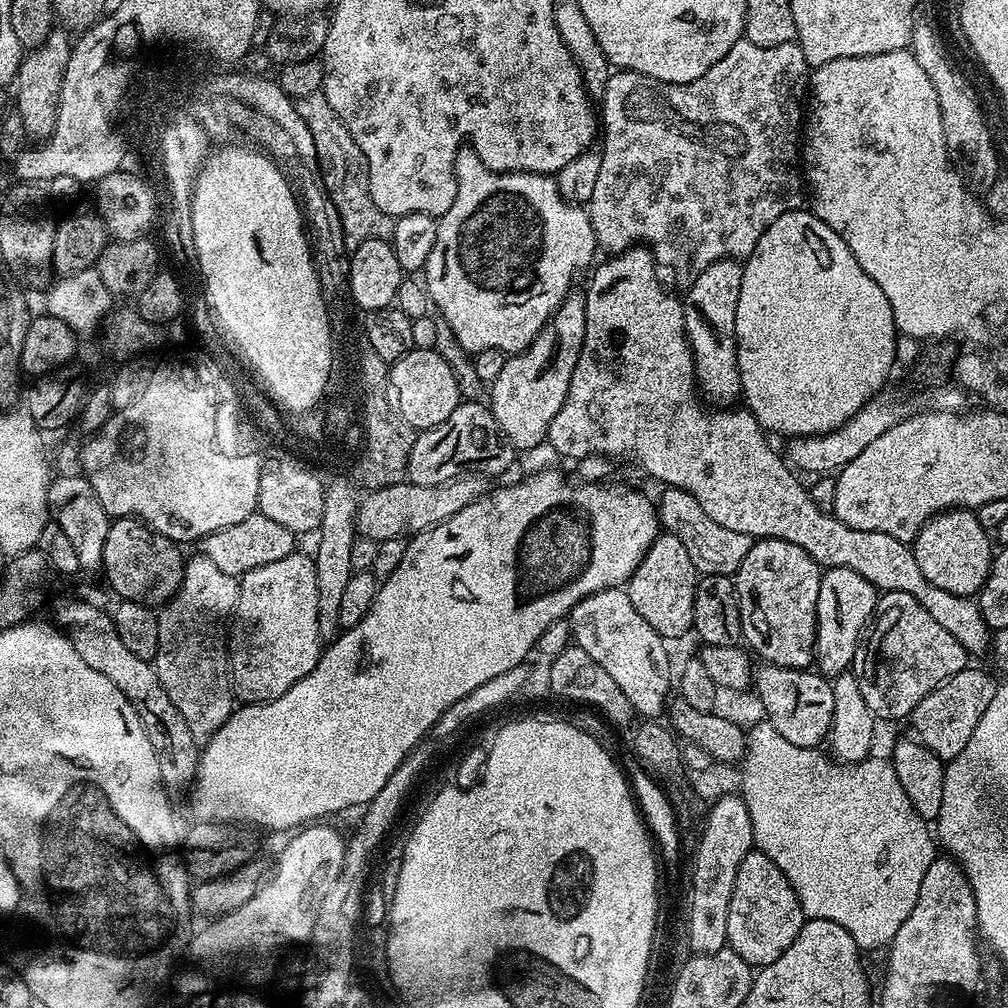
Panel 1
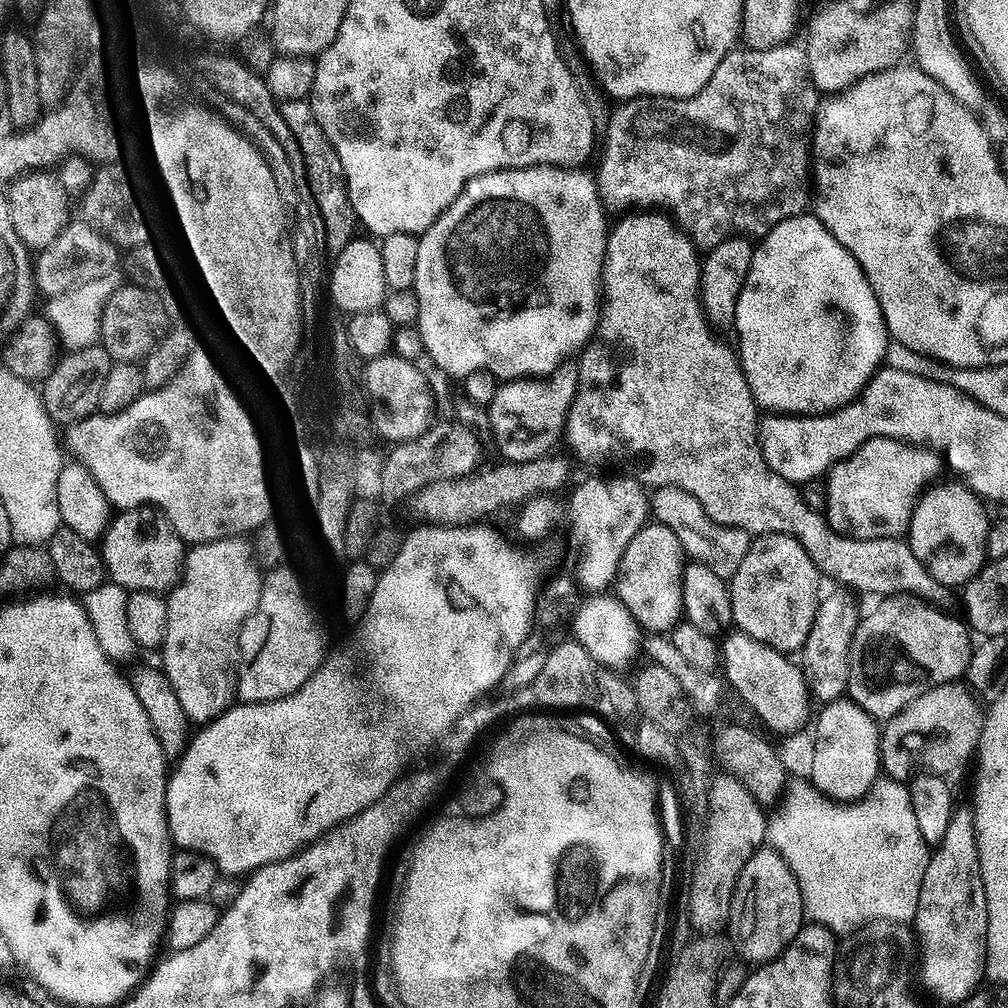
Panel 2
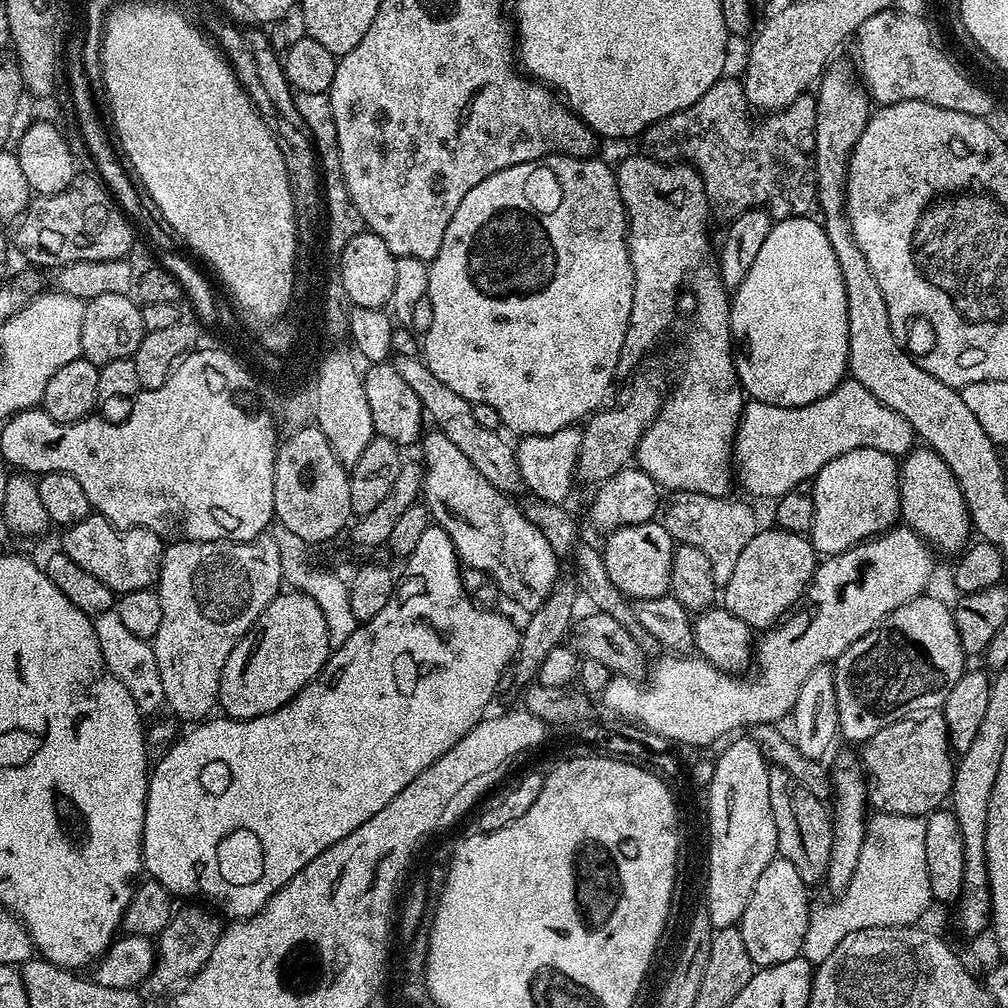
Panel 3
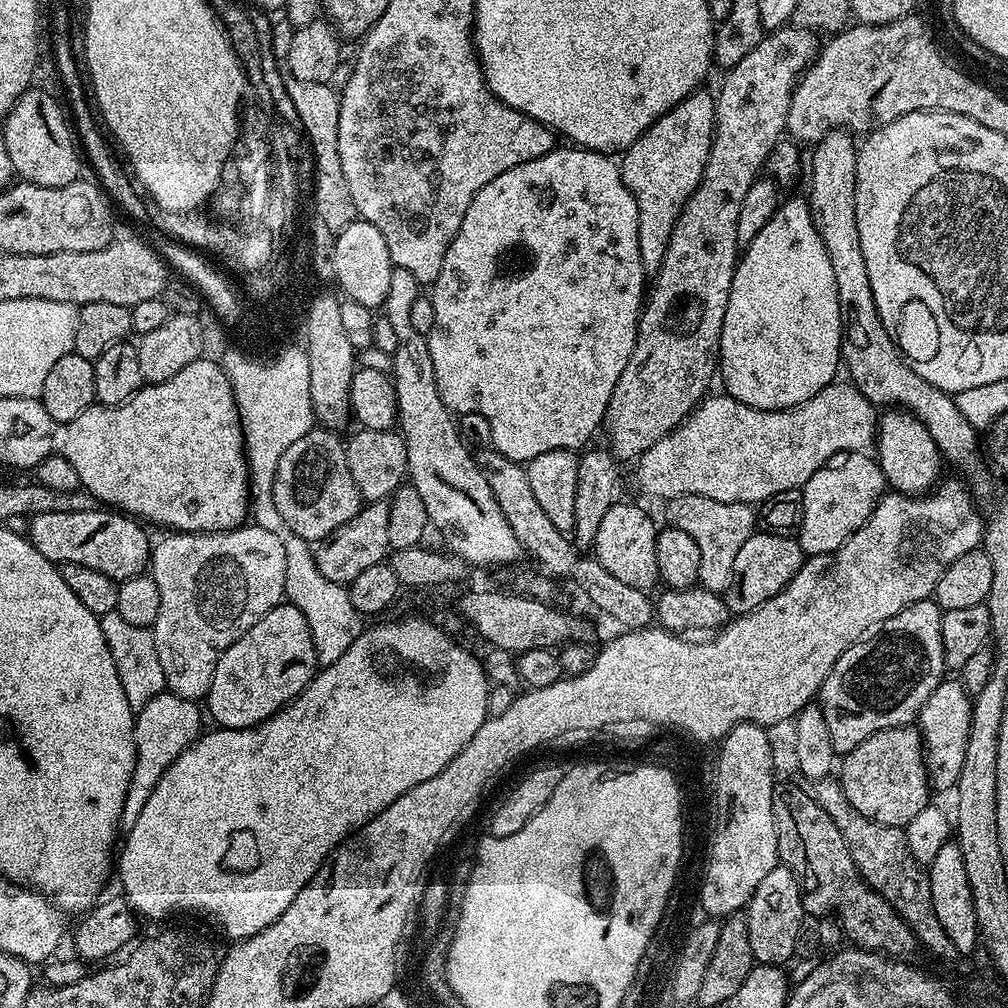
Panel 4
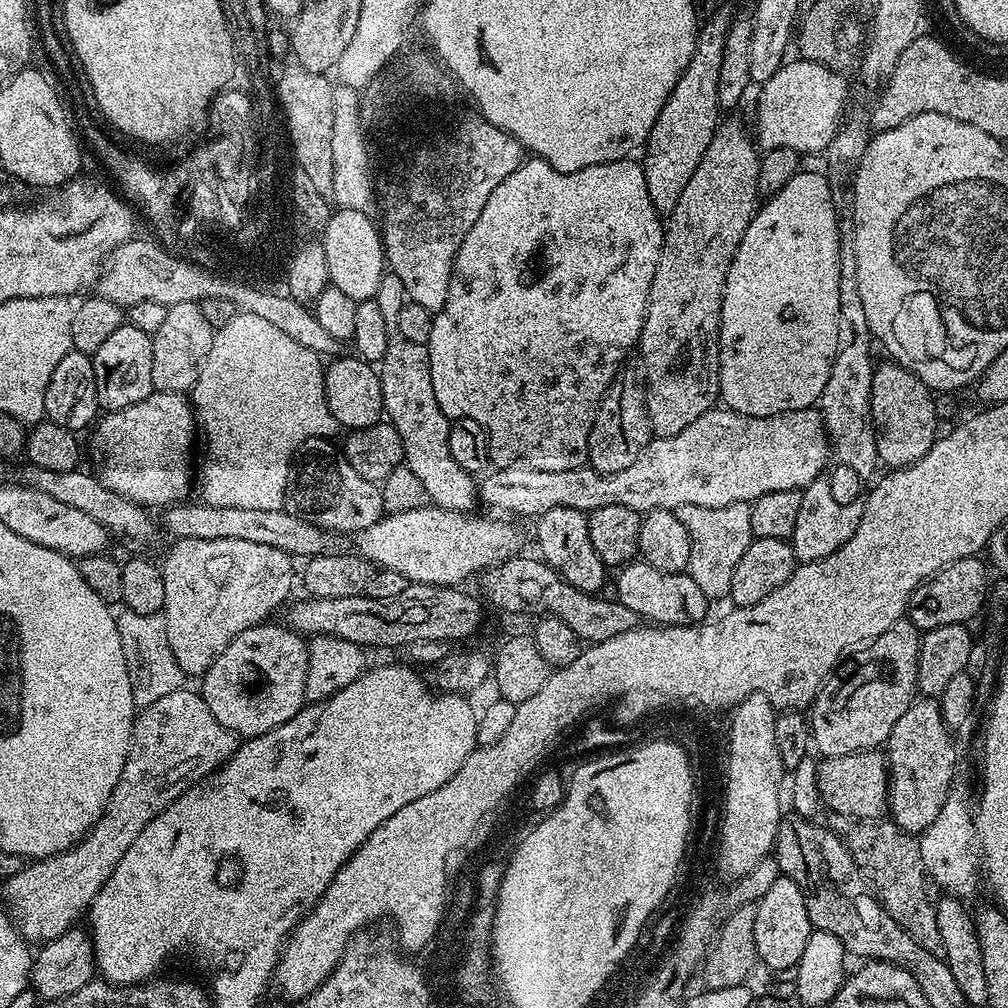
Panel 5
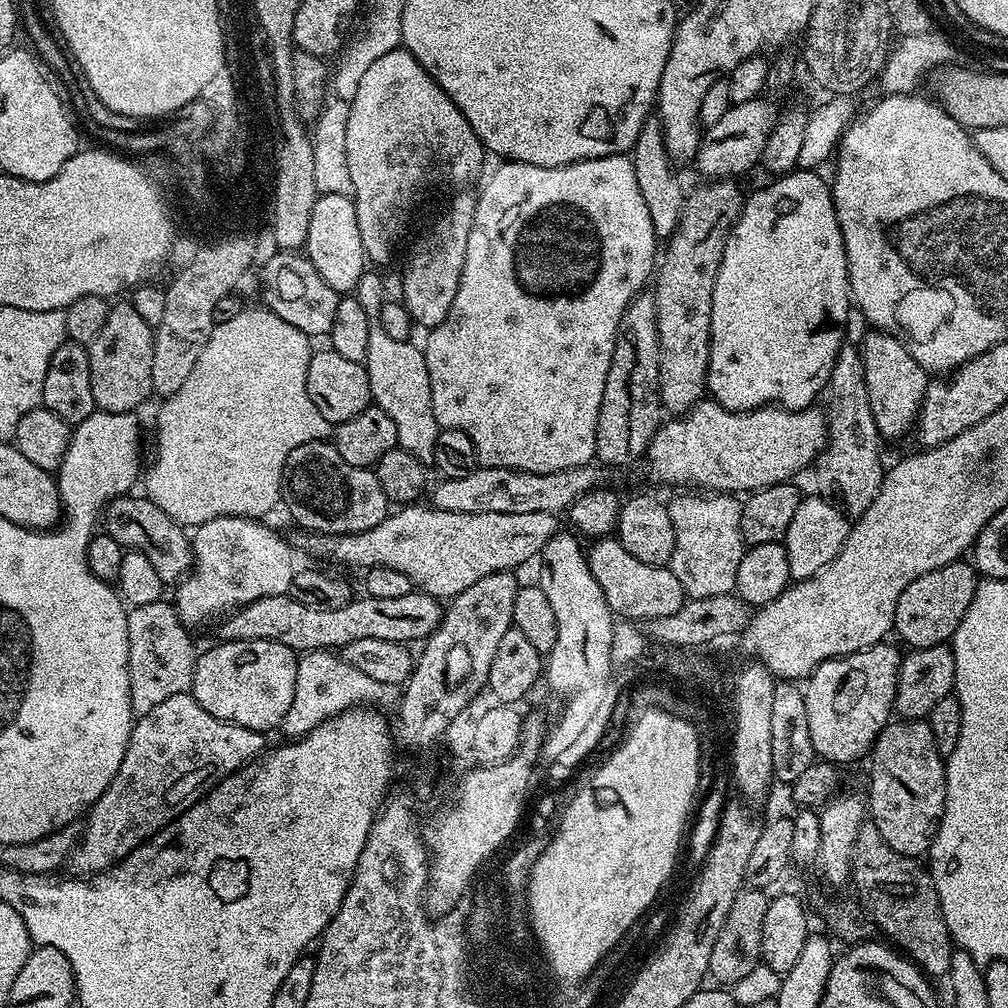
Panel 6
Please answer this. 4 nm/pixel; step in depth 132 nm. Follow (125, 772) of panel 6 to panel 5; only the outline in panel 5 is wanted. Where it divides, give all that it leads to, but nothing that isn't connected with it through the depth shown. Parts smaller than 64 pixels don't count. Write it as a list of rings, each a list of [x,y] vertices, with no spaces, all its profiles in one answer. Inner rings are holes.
[[[185,686],[174,690],[174,694],[166,694],[166,698],[158,698],[150,706],[139,709],[132,724],[132,745],[126,758],[126,766],[122,766],[122,778],[118,778],[118,786],[114,786],[114,794],[110,794],[110,802],[106,802],[104,812],[96,819],[96,824],[79,840],[75,848],[68,848],[44,860],[25,863],[18,874],[3,881],[4,900],[8,903],[7,915],[13,924],[20,929],[20,935],[29,942],[47,942],[58,938],[77,923],[80,915],[91,909],[102,886],[114,874],[118,862],[122,862],[122,854],[130,850],[130,842],[146,830],[146,826],[162,810],[174,803],[183,792],[194,784],[207,780],[220,765],[235,754],[238,737],[235,732],[226,730],[214,714],[210,714],[210,706],[206,706],[199,691]]]

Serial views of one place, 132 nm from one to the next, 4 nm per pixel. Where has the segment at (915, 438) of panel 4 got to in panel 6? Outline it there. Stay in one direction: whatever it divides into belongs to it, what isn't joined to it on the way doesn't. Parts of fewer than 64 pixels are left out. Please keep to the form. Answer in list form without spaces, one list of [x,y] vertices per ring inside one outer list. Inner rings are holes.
[[[888,330],[869,331],[864,337],[862,351],[864,353],[866,390],[870,394],[870,410],[874,410],[874,422],[885,441],[900,440],[907,432],[909,435],[913,431],[920,408],[924,405],[924,395],[930,383],[929,373],[925,372],[922,366],[918,366],[918,362],[914,362],[910,350],[904,345],[903,340]]]

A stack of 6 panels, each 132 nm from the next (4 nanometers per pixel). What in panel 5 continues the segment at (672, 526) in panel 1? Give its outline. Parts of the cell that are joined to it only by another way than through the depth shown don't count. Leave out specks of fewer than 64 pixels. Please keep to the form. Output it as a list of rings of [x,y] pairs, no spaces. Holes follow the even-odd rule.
[[[734,502],[730,506],[718,506],[717,508],[707,508],[706,506],[678,506],[675,508],[675,514],[682,522],[682,526],[686,526],[686,530],[690,534],[690,562],[686,569],[687,575],[694,578],[694,582],[698,582],[702,594],[708,596],[709,601],[725,599],[730,590],[730,582],[734,582],[734,566],[738,566],[738,562],[742,559],[742,554],[746,554],[746,550],[752,545],[753,535],[750,530],[750,507],[742,502]]]

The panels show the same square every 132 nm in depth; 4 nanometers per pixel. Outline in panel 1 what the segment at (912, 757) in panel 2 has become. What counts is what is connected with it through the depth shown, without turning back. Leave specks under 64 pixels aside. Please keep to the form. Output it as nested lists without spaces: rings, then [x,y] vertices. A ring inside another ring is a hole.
[[[975,666],[963,668],[958,674],[942,682],[933,692],[926,694],[926,698],[922,698],[918,706],[914,706],[910,723],[916,731],[913,732],[915,739],[931,750],[938,759],[945,762],[954,759],[962,754],[966,742],[970,742],[970,734],[974,734],[974,726],[978,726],[978,718],[986,714],[986,706],[990,706],[996,693],[997,681],[992,680],[993,673],[988,672]]]

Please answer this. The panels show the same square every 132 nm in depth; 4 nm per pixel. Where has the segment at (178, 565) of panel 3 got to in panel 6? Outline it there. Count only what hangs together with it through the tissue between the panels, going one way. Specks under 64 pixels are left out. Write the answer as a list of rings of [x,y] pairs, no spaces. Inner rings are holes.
[[[237,514],[219,516],[205,524],[195,525],[190,536],[194,563],[188,575],[174,588],[176,591],[174,607],[185,628],[195,630],[199,624],[208,624],[216,619],[219,621],[235,612],[237,608],[245,608],[247,604],[258,598],[283,596],[293,591],[292,579],[298,568],[297,565],[292,565],[291,546],[282,537],[276,536],[274,529],[267,528],[266,525],[259,524],[256,520],[259,519]]]

